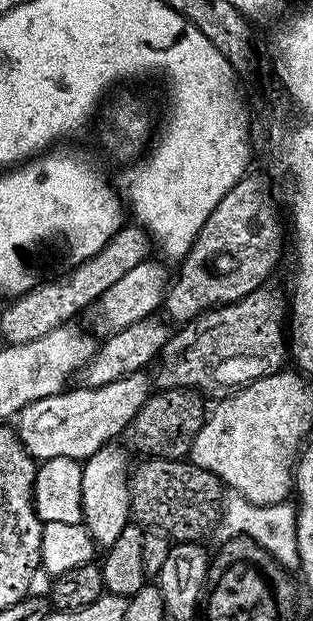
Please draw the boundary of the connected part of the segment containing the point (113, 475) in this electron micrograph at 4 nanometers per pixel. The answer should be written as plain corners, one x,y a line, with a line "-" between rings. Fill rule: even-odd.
118,444
102,446
91,458
82,462
82,522
86,527
87,533
102,548
109,548
116,540
116,536
120,536
120,532
124,532
124,528
131,525
132,522
128,466
126,470
127,451
123,450
118,447

